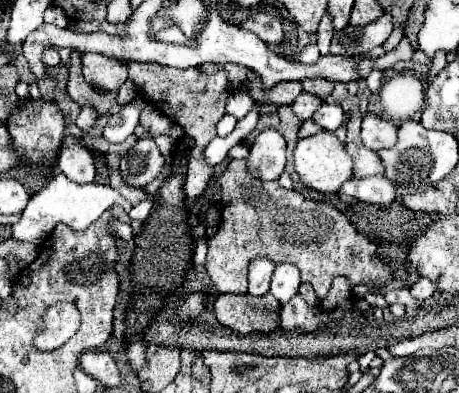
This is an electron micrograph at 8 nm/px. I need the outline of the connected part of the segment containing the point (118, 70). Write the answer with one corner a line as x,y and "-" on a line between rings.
86,52
82,54
82,74
92,86
118,92
128,78
128,68
124,60

